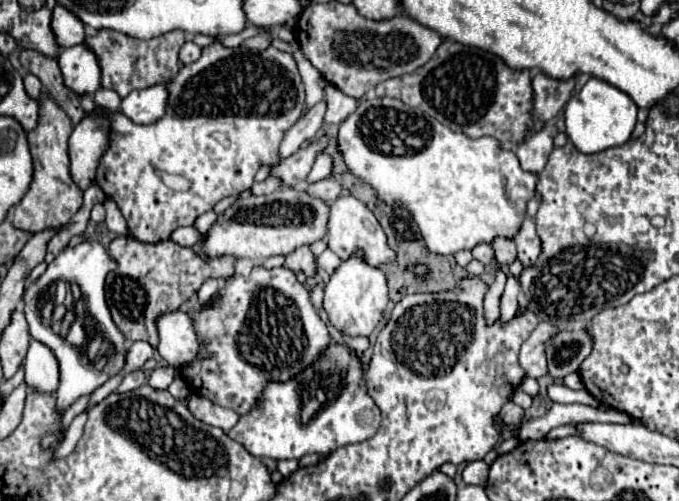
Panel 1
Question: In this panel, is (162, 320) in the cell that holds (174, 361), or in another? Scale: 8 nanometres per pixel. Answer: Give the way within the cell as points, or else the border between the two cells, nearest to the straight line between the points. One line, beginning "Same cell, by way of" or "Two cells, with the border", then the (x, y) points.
Same cell, by way of (172, 341)

